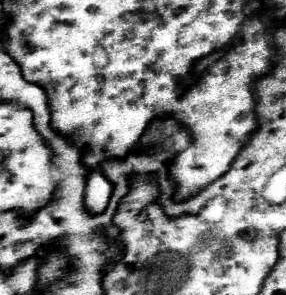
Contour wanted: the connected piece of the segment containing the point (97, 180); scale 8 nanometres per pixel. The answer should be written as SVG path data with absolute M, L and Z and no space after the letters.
M86 158L84 162L86 162L86 166L92 168L92 174L86 180L86 200L84 202L92 214L98 214L108 204L108 198L112 194L112 184L102 176L102 172L98 168L98 164L102 162L100 158Z

